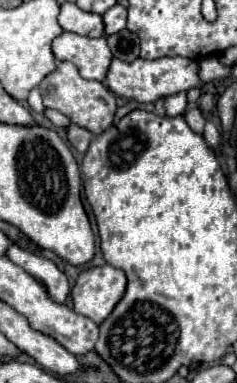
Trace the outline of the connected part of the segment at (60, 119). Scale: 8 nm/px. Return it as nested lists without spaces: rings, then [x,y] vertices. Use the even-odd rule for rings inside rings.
[[[45,109],[45,117],[55,125],[55,127],[59,127],[59,129],[67,129],[69,125],[71,125],[71,121],[67,121],[59,111],[55,111],[55,109]]]

